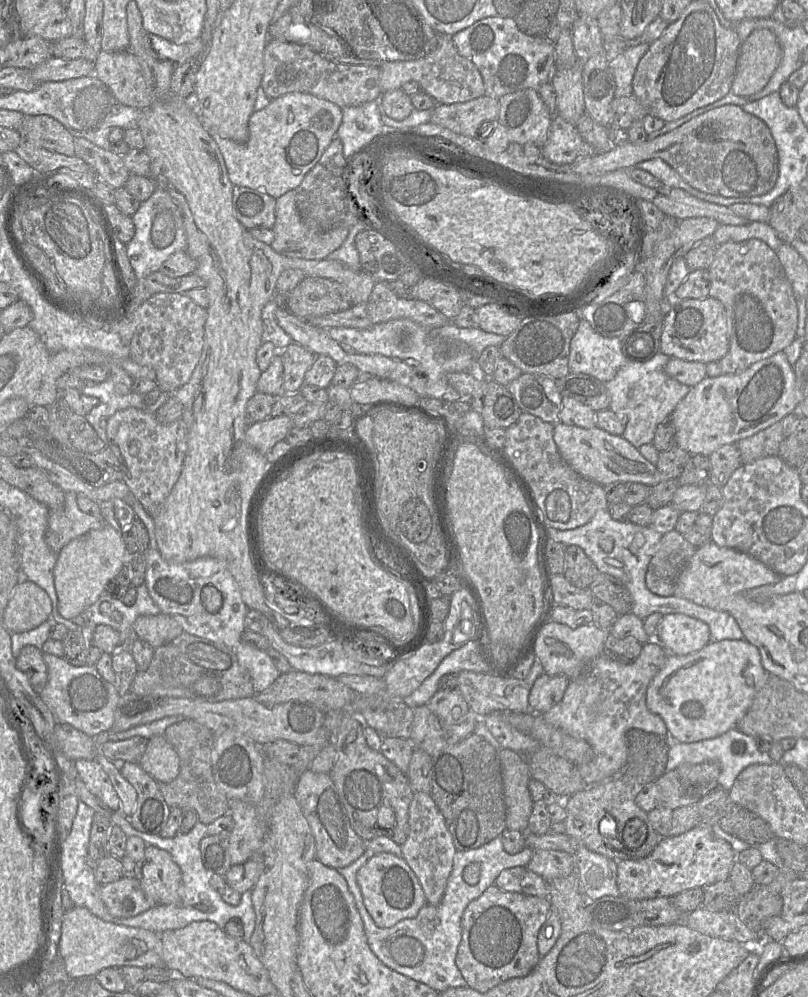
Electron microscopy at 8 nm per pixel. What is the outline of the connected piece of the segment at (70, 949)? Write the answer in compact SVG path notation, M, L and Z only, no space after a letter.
M80 906L65 911L58 950L70 979L95 977L98 972L110 967L135 966L143 969L166 967L162 959L162 946L158 933L106 922L87 908Z

